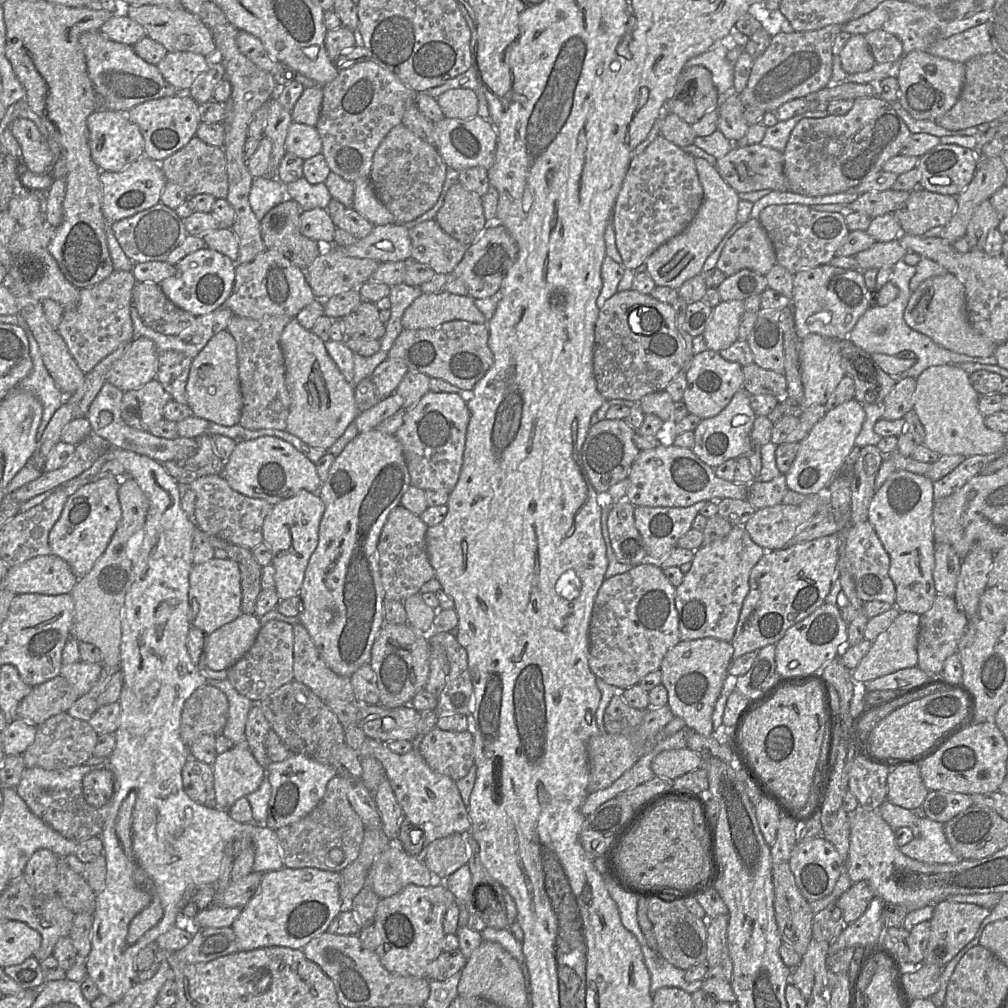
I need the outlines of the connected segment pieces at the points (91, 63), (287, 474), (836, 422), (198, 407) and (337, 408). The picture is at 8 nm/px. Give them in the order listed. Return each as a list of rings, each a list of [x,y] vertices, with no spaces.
[[[101,30],[87,31],[87,32],[82,33],[80,35],[80,38],[79,38],[79,43],[82,47],[82,50],[83,50],[84,56],[85,56],[85,61],[86,61],[86,66],[87,66],[87,71],[88,71],[89,78],[92,82],[94,91],[95,91],[95,93],[98,97],[98,108],[105,108],[105,109],[115,110],[115,111],[122,112],[122,113],[126,114],[126,112],[128,112],[131,108],[135,107],[136,105],[142,104],[144,102],[159,99],[159,98],[163,98],[163,97],[174,96],[174,95],[179,94],[179,93],[184,93],[184,92],[177,91],[170,83],[168,83],[164,79],[164,77],[162,76],[161,72],[159,71],[159,69],[157,68],[156,65],[149,64],[148,62],[143,60],[141,57],[139,57],[135,53],[135,51],[133,49],[133,46],[113,41],[113,40],[109,39],[108,37],[106,37],[102,33]]]
[[[274,436],[236,443],[231,456],[225,461],[221,475],[233,490],[265,500],[271,506],[300,491],[317,493],[321,486],[316,465],[293,445]]]
[[[856,399],[829,410],[800,442],[796,458],[784,474],[788,489],[803,495],[822,494],[854,448],[865,418],[863,405]]]
[[[225,329],[215,334],[192,359],[186,384],[187,405],[194,416],[224,426],[239,424],[243,406],[236,342]]]
[[[296,318],[285,326],[280,339],[285,359],[285,380],[291,397],[286,431],[312,447],[328,451],[359,412],[354,387],[341,374],[324,343],[311,330],[302,327]]]

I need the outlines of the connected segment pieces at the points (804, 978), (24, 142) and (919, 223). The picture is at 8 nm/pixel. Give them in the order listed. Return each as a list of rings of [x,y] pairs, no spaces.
[[[811,940],[799,965],[792,969],[791,982],[808,1001],[827,989],[826,959],[830,944],[825,941]]]
[[[16,118],[10,129],[20,145],[25,166],[35,174],[47,173],[52,162],[52,153],[36,124],[25,118]]]
[[[918,188],[893,213],[903,234],[921,236],[934,227],[946,226],[957,208],[957,197]]]

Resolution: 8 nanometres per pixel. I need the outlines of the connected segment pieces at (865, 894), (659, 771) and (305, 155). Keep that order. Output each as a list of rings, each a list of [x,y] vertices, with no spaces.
[[[866,881],[852,883],[836,901],[836,906],[842,911],[841,919],[844,925],[849,925],[860,918],[873,898],[874,891]]]
[[[686,747],[660,753],[653,759],[651,768],[656,776],[675,780],[701,765],[700,755]]]
[[[292,122],[285,147],[287,152],[306,160],[322,153],[322,140],[315,127]]]

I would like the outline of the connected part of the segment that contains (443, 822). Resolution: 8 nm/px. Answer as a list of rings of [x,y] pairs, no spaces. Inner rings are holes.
[[[434,711],[419,712],[422,717],[420,732],[412,740],[412,750],[407,754],[392,753],[385,743],[367,737],[358,751],[360,758],[373,757],[383,765],[404,816],[424,831],[428,843],[454,833],[467,834],[471,826],[468,809],[462,800],[456,781],[433,771],[419,751],[423,737],[436,727],[438,717]]]

